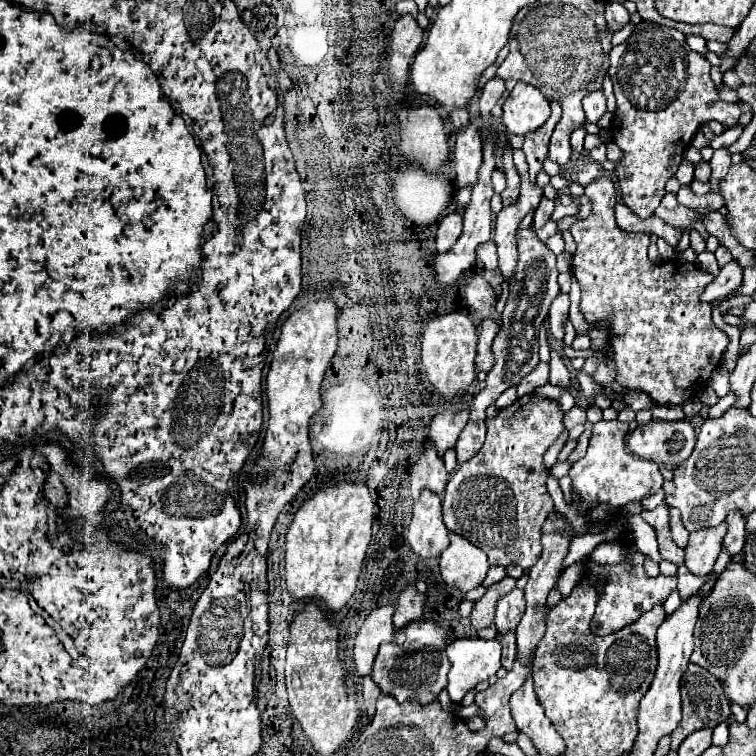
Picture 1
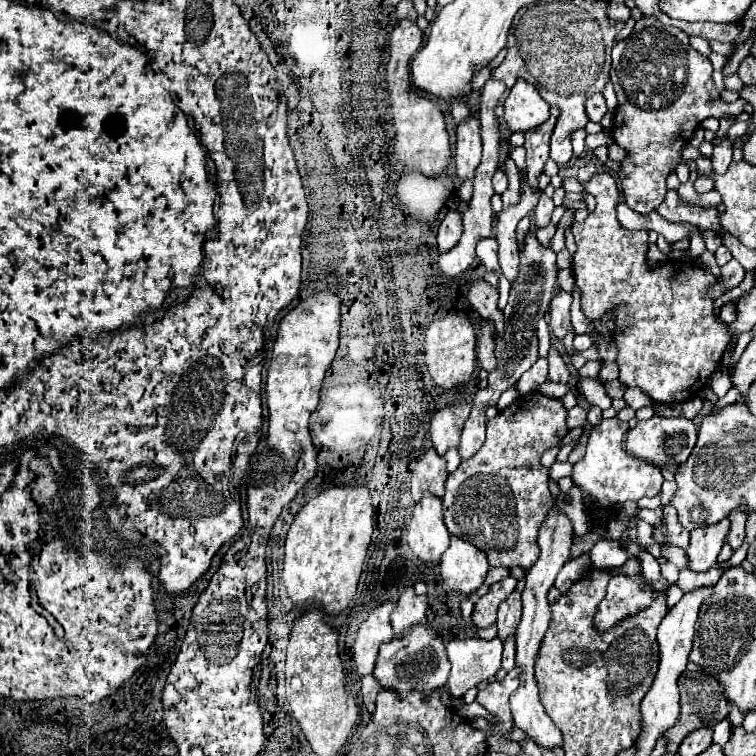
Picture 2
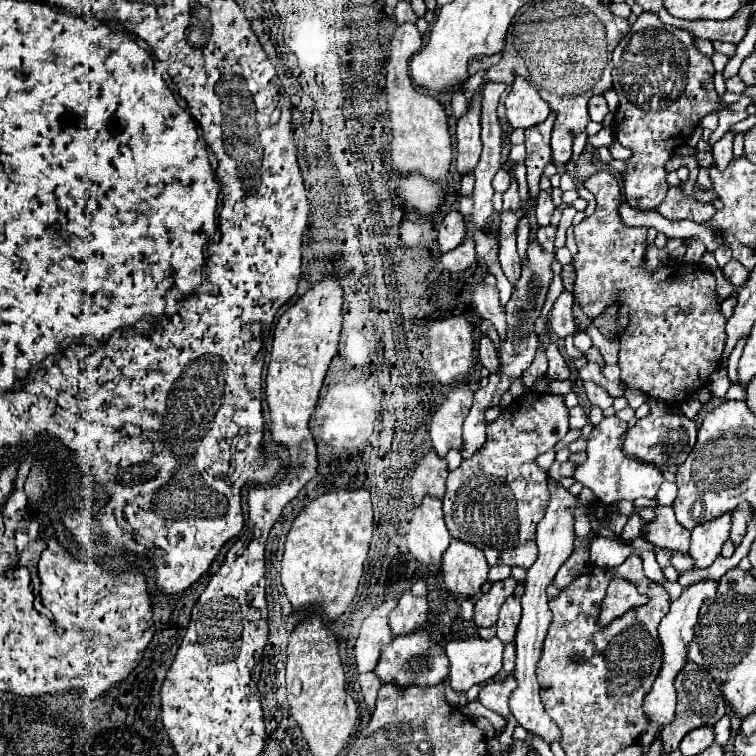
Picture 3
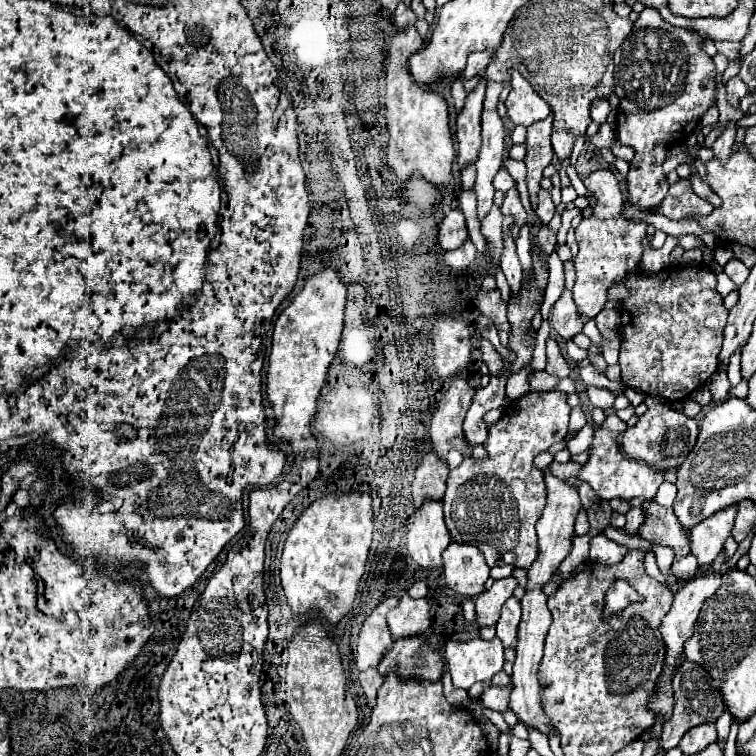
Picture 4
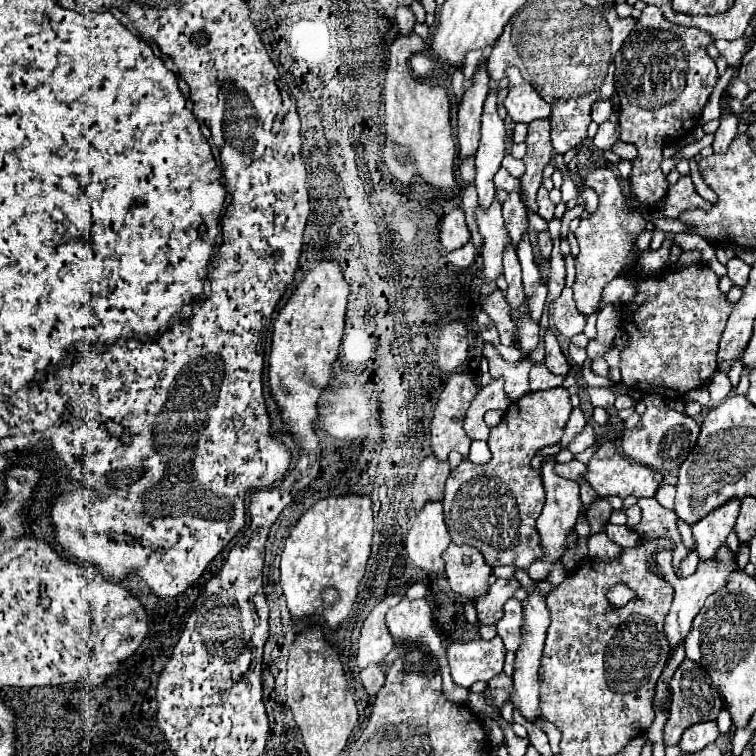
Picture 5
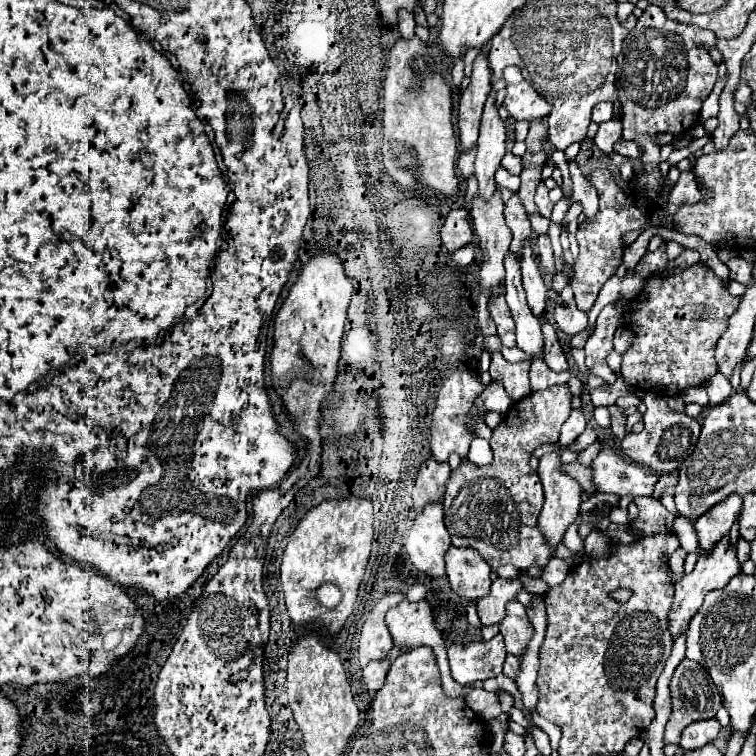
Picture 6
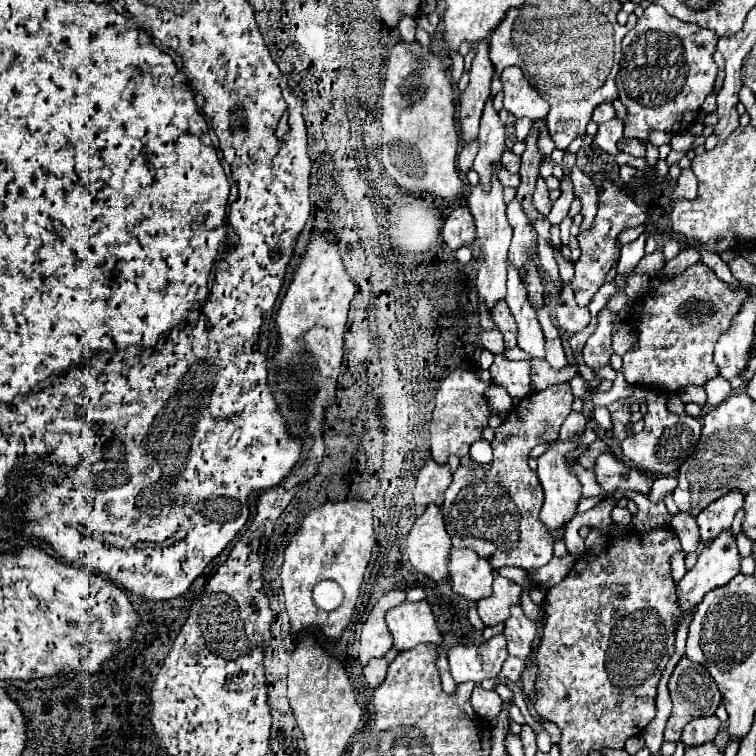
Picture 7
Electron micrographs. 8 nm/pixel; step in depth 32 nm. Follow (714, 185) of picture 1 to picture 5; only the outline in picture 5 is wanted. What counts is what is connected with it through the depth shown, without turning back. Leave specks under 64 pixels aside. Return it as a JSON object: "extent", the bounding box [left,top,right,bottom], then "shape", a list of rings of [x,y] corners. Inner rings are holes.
{"extent":[712,112,738,154],"shape":[[[726,112],[720,118],[720,128],[716,130],[716,138],[712,144],[716,154],[726,154],[730,142],[736,138],[736,130],[738,130],[738,118],[732,112]]]}

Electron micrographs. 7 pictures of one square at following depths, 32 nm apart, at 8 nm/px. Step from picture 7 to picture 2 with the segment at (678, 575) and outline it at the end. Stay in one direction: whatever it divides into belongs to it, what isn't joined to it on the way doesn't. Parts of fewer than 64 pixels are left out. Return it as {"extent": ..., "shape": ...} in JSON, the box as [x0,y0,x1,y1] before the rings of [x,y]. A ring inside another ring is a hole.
{"extent":[654,506,690,548],"shape":[[[664,506],[664,524],[660,528],[654,528],[654,538],[658,542],[666,540],[672,546],[678,548],[686,548],[688,546],[688,538],[690,532],[686,528],[682,528],[682,524],[678,522],[678,512],[672,506]]]}

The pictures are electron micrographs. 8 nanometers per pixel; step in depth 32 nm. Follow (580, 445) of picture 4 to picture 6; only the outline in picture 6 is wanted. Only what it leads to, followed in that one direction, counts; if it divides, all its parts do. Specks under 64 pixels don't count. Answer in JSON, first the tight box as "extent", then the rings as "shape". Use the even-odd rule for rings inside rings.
{"extent":[570,426,597,453],"shape":[[[586,426],[584,432],[570,445],[570,450],[579,453],[596,442],[597,439],[595,431],[590,426]]]}

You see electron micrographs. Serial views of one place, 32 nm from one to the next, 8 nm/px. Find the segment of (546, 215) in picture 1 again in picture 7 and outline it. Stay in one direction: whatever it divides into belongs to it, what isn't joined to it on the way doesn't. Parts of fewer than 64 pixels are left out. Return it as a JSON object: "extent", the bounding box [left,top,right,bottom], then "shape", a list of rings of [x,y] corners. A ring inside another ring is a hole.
{"extent":[534,178,552,216],"shape":[[[538,178],[538,184],[536,184],[536,192],[534,192],[534,206],[538,208],[538,212],[542,216],[550,214],[550,206],[552,206],[552,200],[548,198],[548,186],[544,182],[544,178]]]}

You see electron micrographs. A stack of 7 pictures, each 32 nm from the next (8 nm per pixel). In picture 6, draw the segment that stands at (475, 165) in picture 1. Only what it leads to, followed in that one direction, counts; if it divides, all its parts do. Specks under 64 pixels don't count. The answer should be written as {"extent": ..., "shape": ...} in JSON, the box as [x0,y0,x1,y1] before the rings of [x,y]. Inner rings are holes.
{"extent":[458,54,490,152],"shape":[[[480,54],[474,62],[474,70],[470,76],[470,86],[460,94],[458,106],[458,140],[462,152],[468,152],[478,142],[478,128],[484,102],[490,94],[490,68],[486,54]]]}

